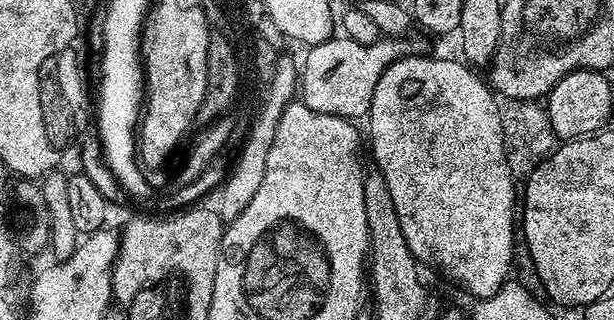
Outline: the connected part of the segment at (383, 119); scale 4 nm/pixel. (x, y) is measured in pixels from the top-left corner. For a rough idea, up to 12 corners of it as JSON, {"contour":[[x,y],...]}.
{"contour":[[405,55],[366,124],[406,247],[473,298],[512,269],[501,102]]}

